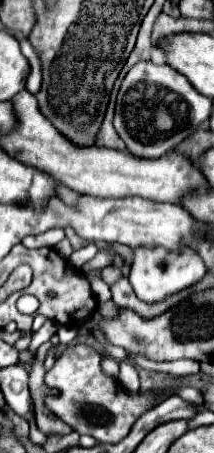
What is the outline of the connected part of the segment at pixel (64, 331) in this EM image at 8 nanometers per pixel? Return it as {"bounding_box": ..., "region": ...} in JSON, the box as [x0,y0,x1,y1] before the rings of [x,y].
{"bounding_box":[57,326,77,345],"region":[[[60,326],[57,332],[60,344],[68,345],[77,336],[77,328],[75,326]]]}

